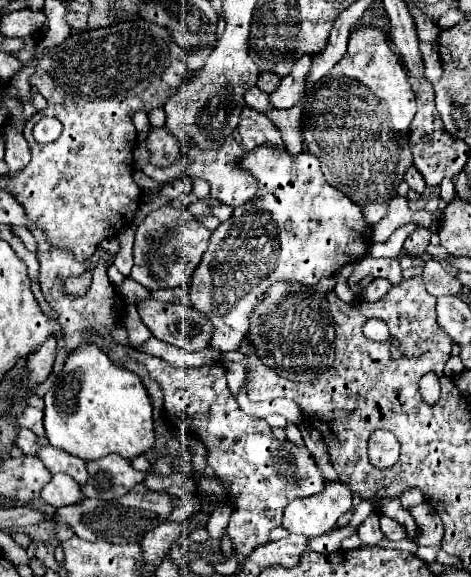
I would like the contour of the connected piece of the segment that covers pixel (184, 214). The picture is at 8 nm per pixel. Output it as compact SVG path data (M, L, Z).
M177 200L153 210L137 226L133 246L135 266L131 270L131 278L149 288L151 292L161 288L179 288L191 278L193 270L201 262L201 256L209 246L209 238L211 232L205 228L205 224L201 224Z

